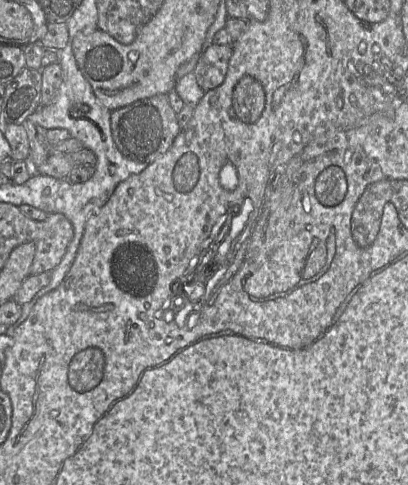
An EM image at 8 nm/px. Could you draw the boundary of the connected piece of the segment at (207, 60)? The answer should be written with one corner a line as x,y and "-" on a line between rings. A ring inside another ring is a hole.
215,43
202,51
193,73
198,85
205,92
222,84
232,53
232,45
217,45

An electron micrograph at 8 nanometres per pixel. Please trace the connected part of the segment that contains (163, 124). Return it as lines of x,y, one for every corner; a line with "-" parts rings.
159,94
111,111
110,125
118,150
128,159
150,164
173,144
181,128
168,94

